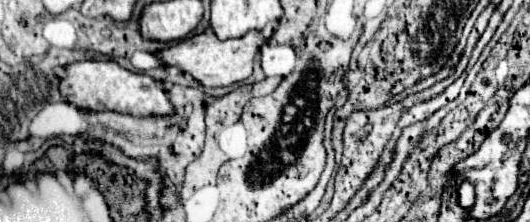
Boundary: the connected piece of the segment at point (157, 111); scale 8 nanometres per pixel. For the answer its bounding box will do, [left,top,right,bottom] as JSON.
[59,59,173,115]

